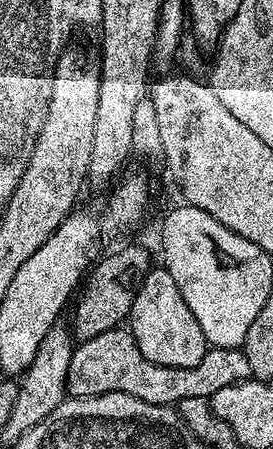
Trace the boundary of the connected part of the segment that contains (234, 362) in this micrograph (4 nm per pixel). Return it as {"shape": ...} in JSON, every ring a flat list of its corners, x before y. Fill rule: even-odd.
{"shape":[[112,328,92,338,84,338,78,345,72,349,67,376,67,390,75,396,84,391,87,394,125,392,149,404,171,406,186,398,210,399,217,388,229,388,229,384,245,382,252,377,249,360,239,348,216,346,208,349,201,364,193,368,169,368,145,360,141,348,137,348,135,337,123,328]]}

